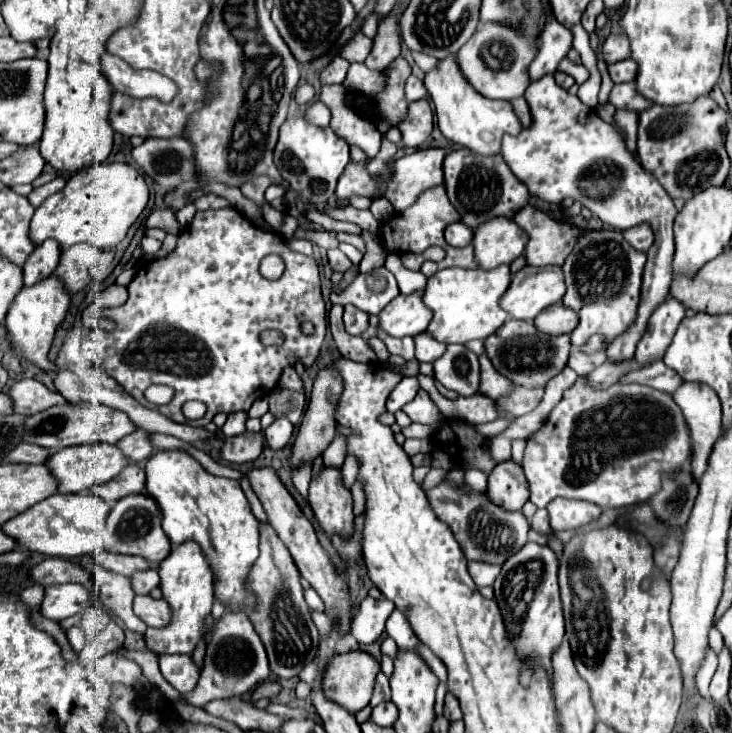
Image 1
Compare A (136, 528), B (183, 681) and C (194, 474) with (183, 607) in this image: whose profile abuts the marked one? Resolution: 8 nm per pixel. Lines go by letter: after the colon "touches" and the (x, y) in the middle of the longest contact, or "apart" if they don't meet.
A: touches (165, 557)
B: touches (175, 653)
C: touches (205, 560)

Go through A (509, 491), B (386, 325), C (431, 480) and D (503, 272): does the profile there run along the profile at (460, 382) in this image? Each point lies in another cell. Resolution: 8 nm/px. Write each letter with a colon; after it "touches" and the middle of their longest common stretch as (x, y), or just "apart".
A: apart
B: apart
C: apart
D: touches (455, 343)

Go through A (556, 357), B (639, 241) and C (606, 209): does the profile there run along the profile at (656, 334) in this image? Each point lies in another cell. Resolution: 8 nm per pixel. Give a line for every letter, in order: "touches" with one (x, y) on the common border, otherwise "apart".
A: apart
B: apart
C: touches (647, 325)

